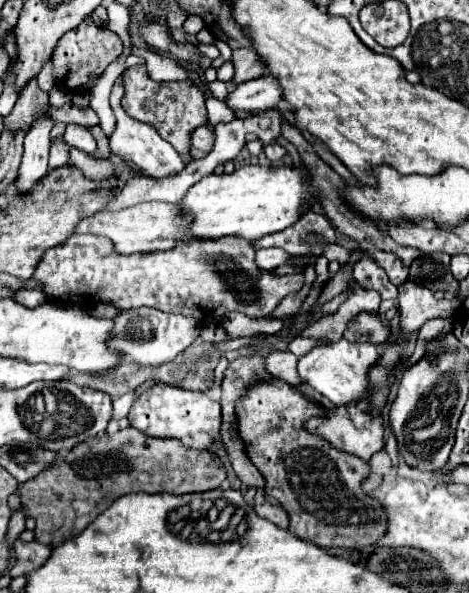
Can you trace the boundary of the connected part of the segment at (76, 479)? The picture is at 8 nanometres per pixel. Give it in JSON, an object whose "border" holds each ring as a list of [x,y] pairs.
{"border":[[[126,427],[114,435],[102,433],[100,437],[82,441],[70,449],[56,467],[50,467],[38,477],[22,483],[18,487],[18,495],[26,517],[36,519],[34,539],[50,549],[56,549],[78,535],[80,529],[92,523],[122,495],[138,491],[184,495],[216,489],[224,479],[224,465],[210,451],[184,449],[178,441],[144,437],[138,429]]]}

